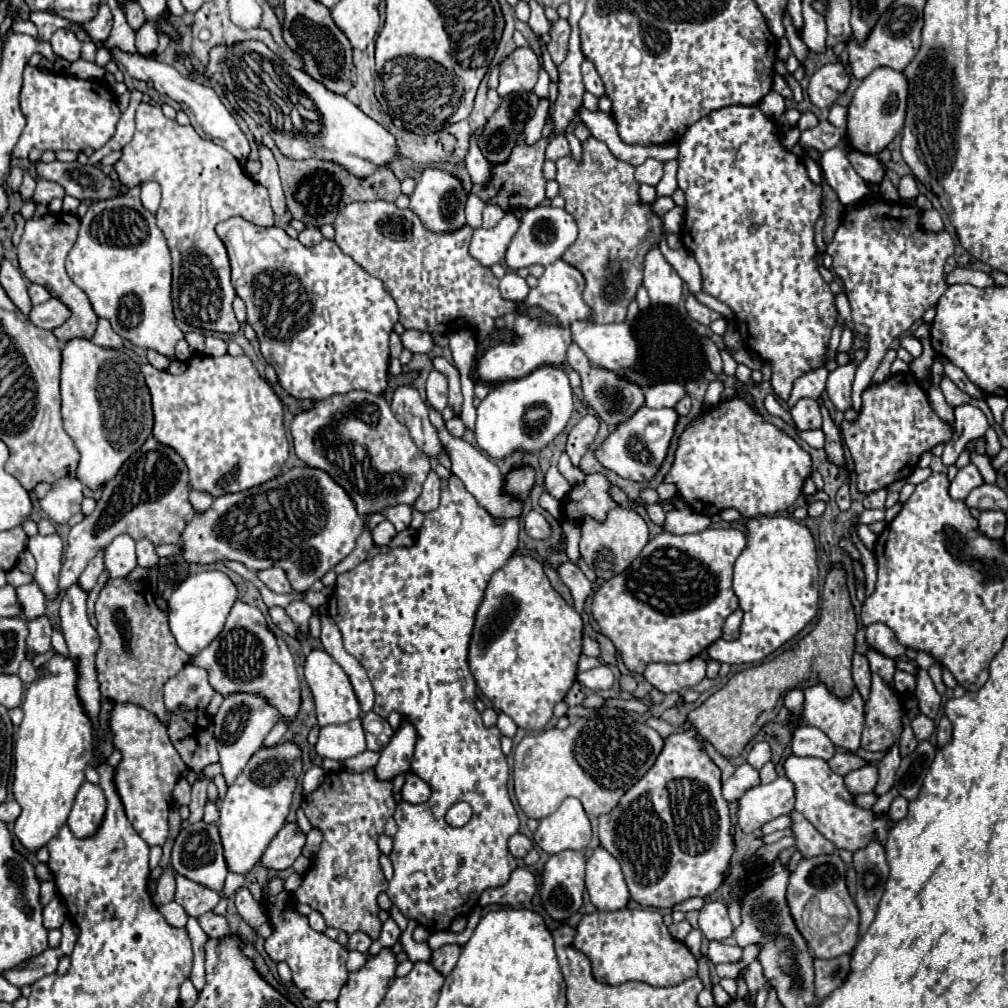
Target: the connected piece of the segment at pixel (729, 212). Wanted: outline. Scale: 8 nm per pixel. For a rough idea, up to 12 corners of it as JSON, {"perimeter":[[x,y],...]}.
{"perimeter":[[759,105],[679,139],[683,245],[787,401],[837,309]]}

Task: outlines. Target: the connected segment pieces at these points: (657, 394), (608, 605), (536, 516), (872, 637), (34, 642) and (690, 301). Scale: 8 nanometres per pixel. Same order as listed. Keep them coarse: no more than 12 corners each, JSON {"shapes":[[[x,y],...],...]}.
{"shapes":[[[661,383],[645,389],[645,405],[675,407],[685,395],[679,383]],[[663,531],[593,597],[629,671],[687,661],[739,607],[745,533]],[[537,511],[523,517],[525,531],[533,539],[551,535],[551,527]],[[883,623],[867,627],[865,643],[889,659],[899,659],[905,647]],[[41,615],[31,619],[27,649],[51,649],[51,623]],[[687,297],[685,307],[695,321],[711,325],[721,315],[699,303]]]}

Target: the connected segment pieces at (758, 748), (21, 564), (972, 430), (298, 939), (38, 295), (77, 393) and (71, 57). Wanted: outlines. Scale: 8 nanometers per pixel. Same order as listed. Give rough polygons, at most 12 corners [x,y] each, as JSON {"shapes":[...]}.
{"shapes":[[[767,741],[755,743],[747,763],[761,769],[771,759]],[[29,549],[19,553],[17,569],[23,573],[35,573],[35,559]],[[975,405],[955,407],[955,433],[945,445],[943,463],[955,465],[959,453],[989,429]],[[281,879],[263,887],[265,951],[311,1001],[337,1001],[347,949],[309,927]],[[29,285],[33,305],[51,299],[51,293],[43,285]],[[63,343],[65,431],[89,489],[151,435],[121,349]],[[71,29],[51,37],[53,51],[69,63],[79,59],[81,41]]]}

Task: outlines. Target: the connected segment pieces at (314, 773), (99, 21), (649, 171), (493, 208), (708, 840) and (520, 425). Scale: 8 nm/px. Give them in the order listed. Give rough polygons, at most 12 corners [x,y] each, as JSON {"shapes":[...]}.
{"shapes":[[[321,765],[313,767],[303,777],[303,795],[317,789],[325,777]],[[101,1],[97,15],[83,23],[95,43],[111,31],[111,9]],[[647,159],[635,167],[635,179],[655,187],[663,177],[663,163]],[[485,205],[483,227],[495,227],[505,211],[499,205]],[[693,727],[599,817],[631,897],[707,897],[733,855]],[[541,365],[477,407],[495,459],[541,451],[567,425],[573,389]]]}

